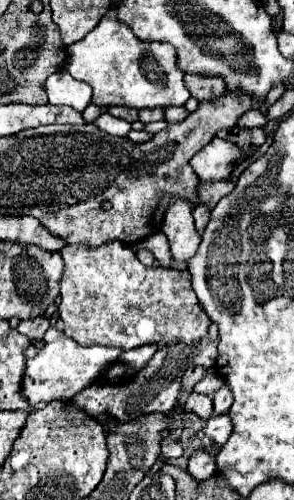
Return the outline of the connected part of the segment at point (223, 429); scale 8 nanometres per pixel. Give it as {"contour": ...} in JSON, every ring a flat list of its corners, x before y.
{"contour":[[221,414,221,416,211,416,211,418,207,420,207,424,205,424,205,428,203,428,203,434,205,434,211,442,215,442,215,444,221,446,221,444,227,442,231,430,233,430,233,424,231,424,229,416,227,416,227,414]]}

